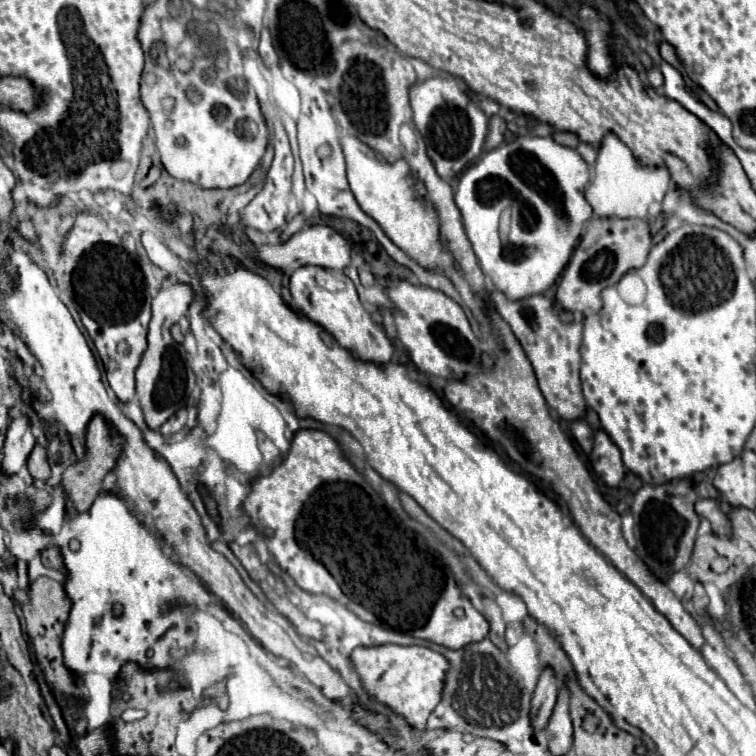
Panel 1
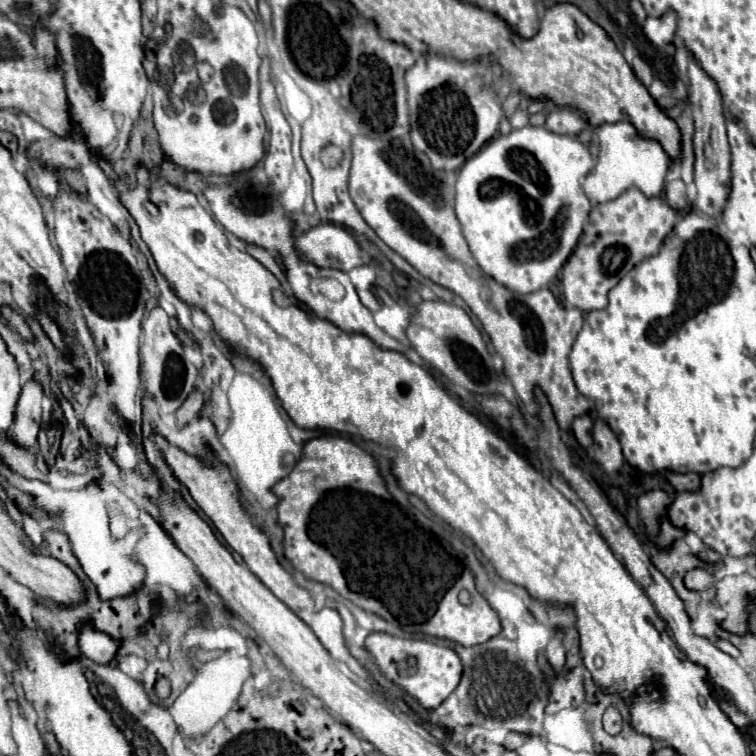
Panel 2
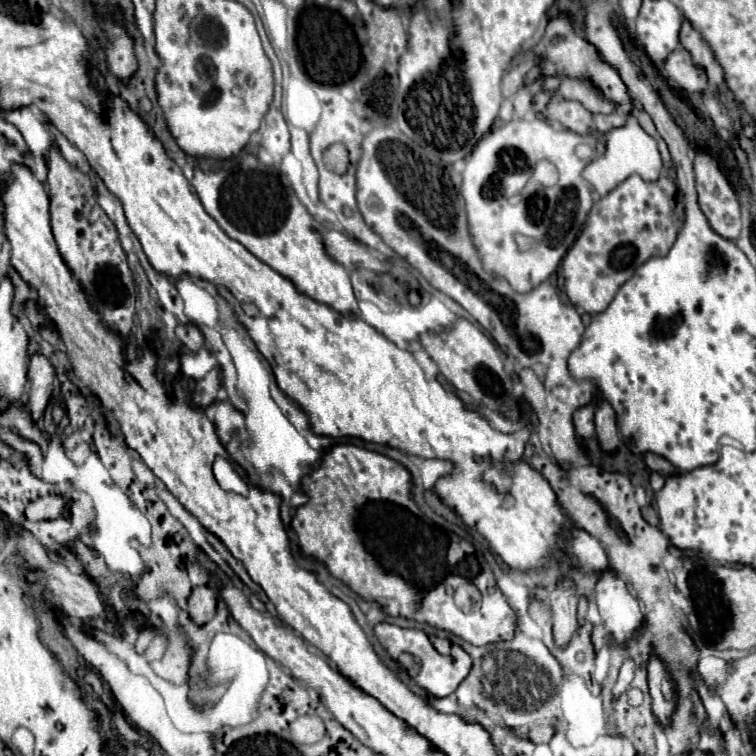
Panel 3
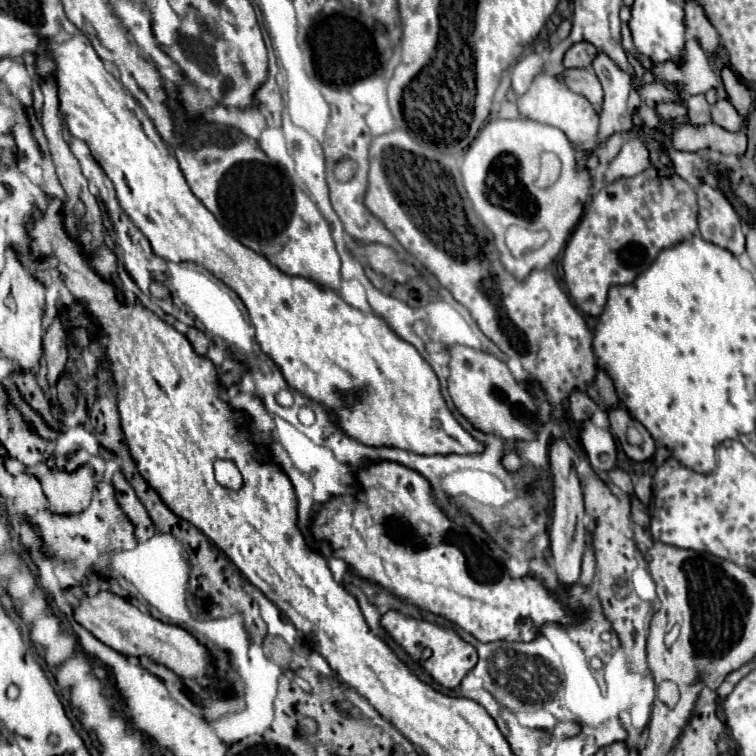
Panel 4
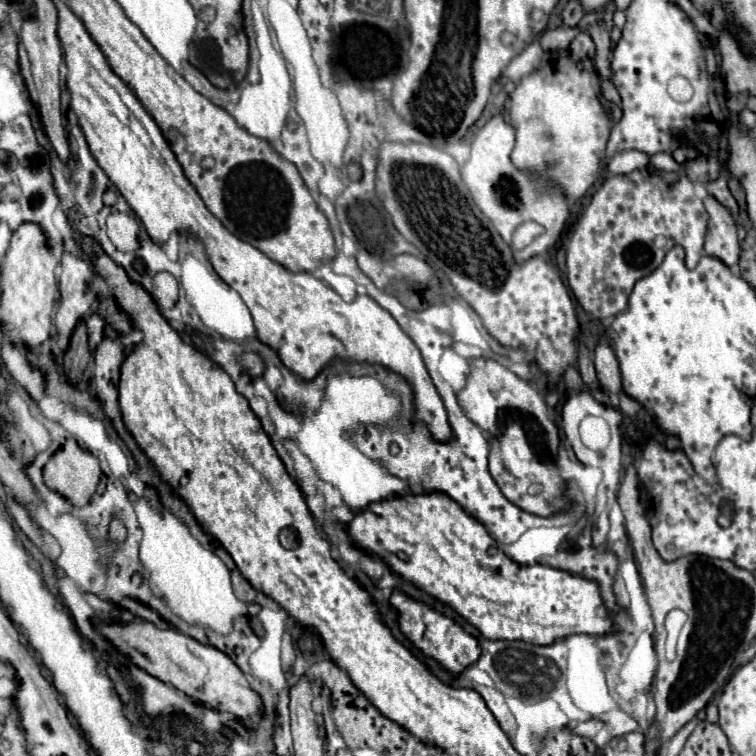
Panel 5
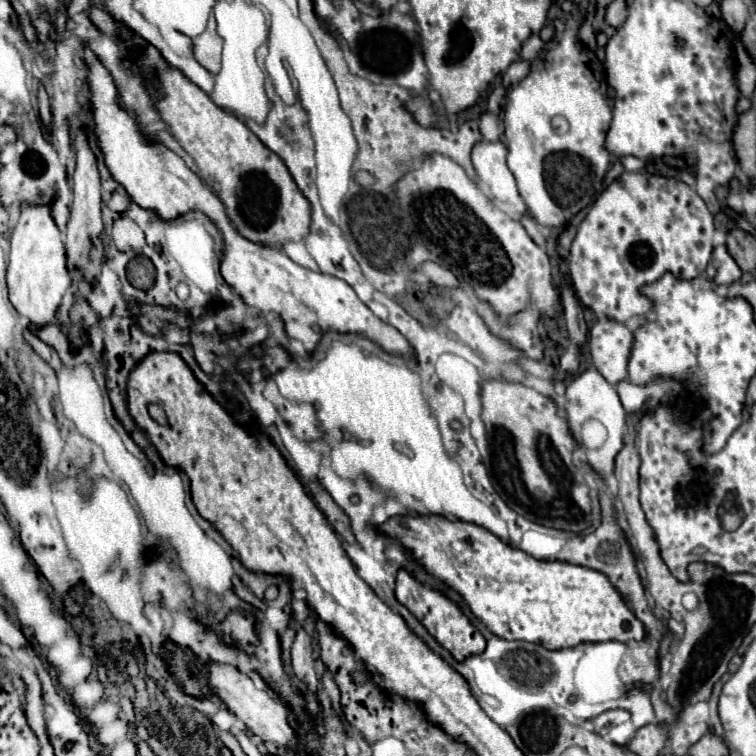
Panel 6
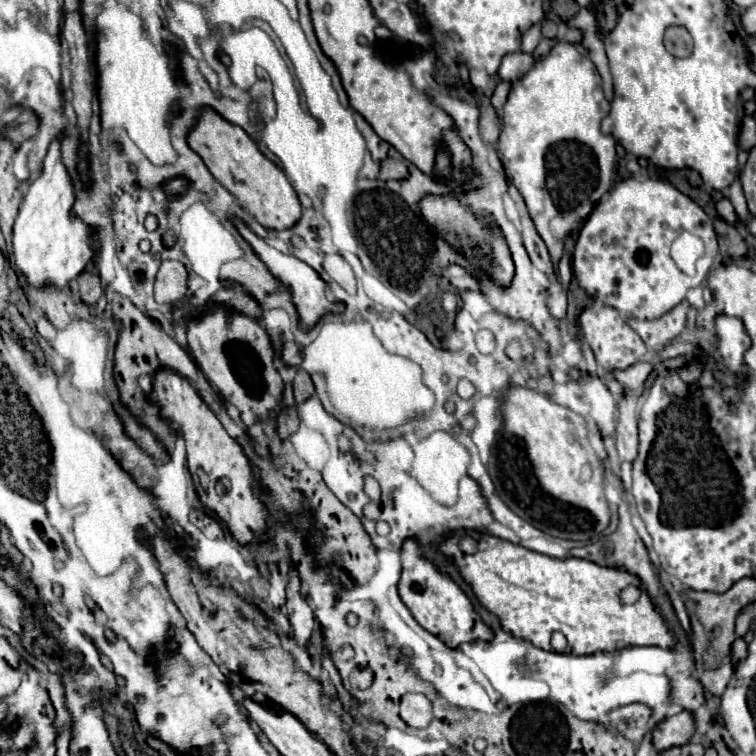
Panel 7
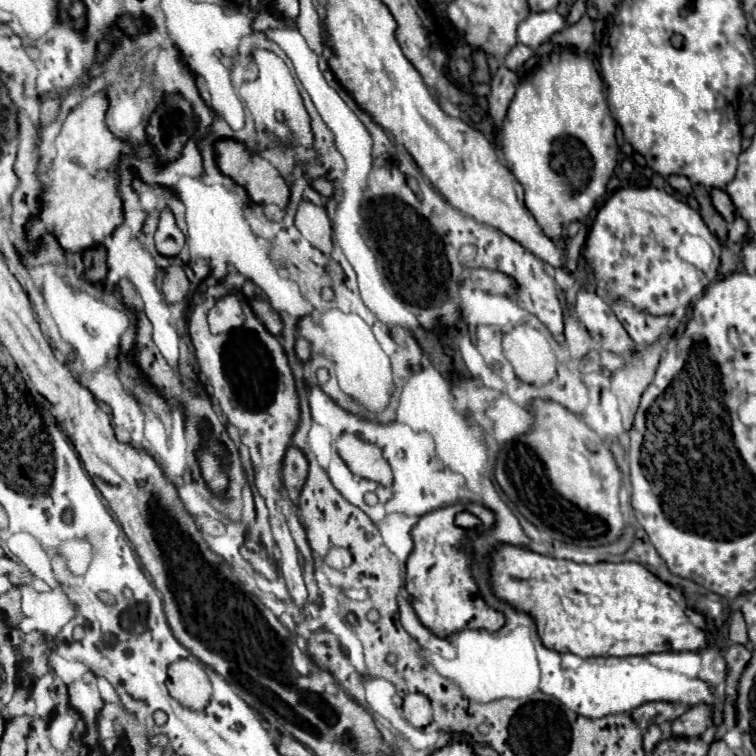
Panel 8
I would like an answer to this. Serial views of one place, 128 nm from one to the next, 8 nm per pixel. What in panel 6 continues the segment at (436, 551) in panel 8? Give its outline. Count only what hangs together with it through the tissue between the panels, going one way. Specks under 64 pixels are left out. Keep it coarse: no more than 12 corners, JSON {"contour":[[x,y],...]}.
{"contour":[[404,568],[396,598],[458,660],[486,648],[460,606]]}

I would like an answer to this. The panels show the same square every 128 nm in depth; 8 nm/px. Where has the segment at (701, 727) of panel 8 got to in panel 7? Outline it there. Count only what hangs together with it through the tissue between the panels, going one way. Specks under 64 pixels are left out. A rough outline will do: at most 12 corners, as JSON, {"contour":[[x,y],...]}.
{"contour":[[690,710],[668,716],[652,732],[654,748],[688,744],[696,732]]}

